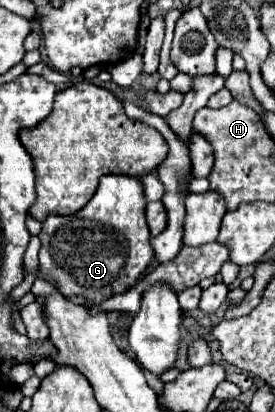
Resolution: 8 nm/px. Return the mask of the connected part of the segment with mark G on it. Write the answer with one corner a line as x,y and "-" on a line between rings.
110,174
100,178
100,186
94,198
72,216
50,216
44,220
40,240
40,270
56,284
56,288
66,296
84,296
92,304
102,304
116,294
130,290
136,280
146,272
154,252
150,252
150,230
144,218
146,198
142,192
140,178

